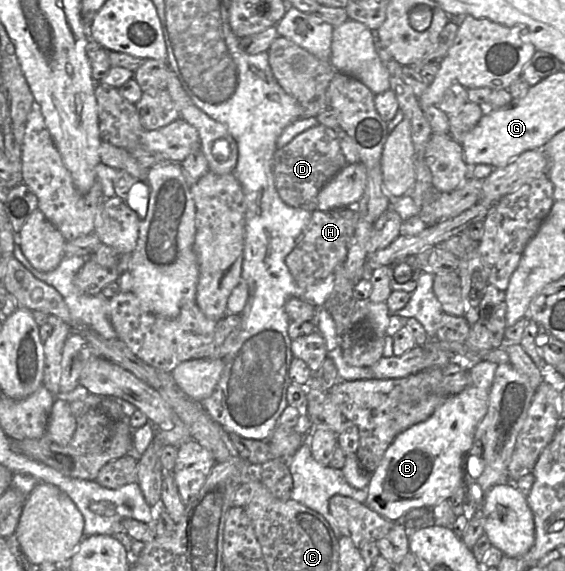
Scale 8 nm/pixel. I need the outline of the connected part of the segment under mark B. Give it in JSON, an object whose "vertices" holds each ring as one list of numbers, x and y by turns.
{"vertices":[[480,359,471,368,471,383,460,393,450,396,425,421,417,423,399,434,387,448,373,473,367,487,368,496,364,502,373,511,391,522,402,521,411,509,433,508,443,500,449,500,464,482,464,459,469,454,476,429,489,407,489,392,493,385,498,364]]}

